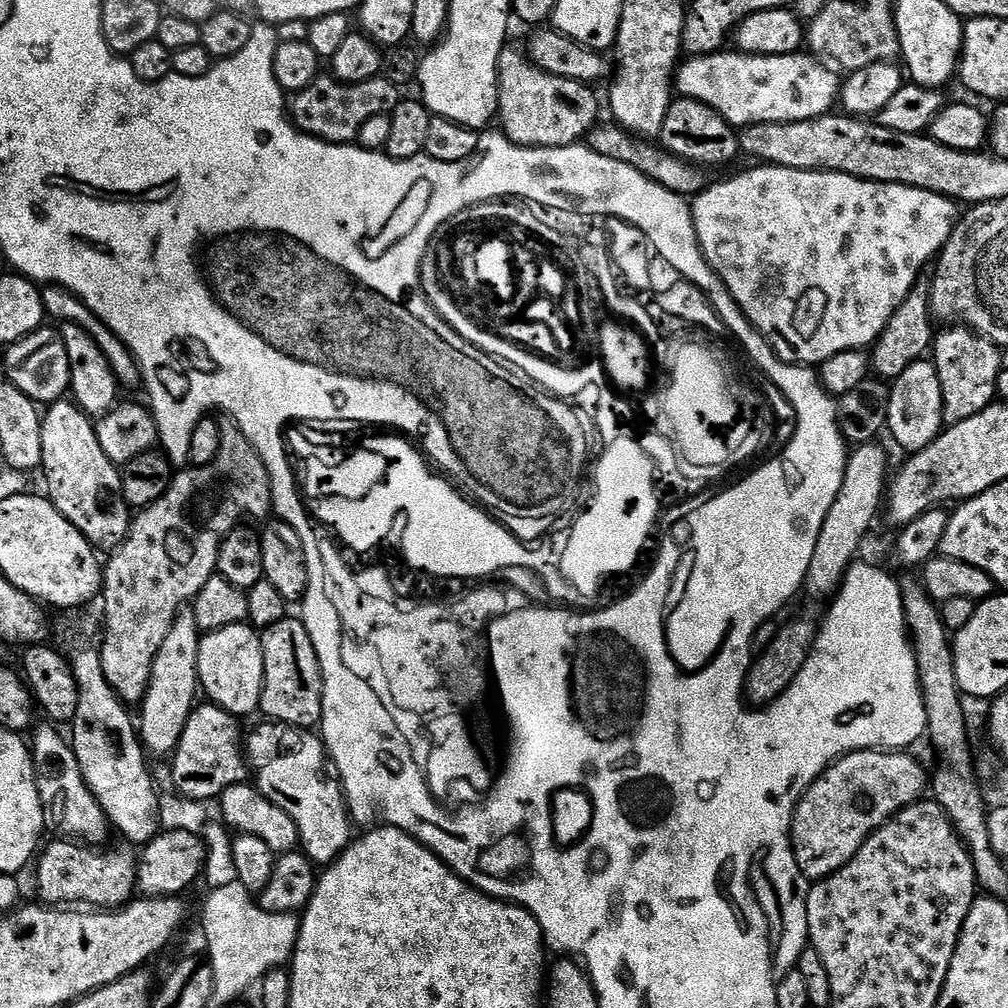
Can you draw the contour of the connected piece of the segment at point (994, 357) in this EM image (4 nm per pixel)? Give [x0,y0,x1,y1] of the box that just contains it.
[930,326,1001,426]

